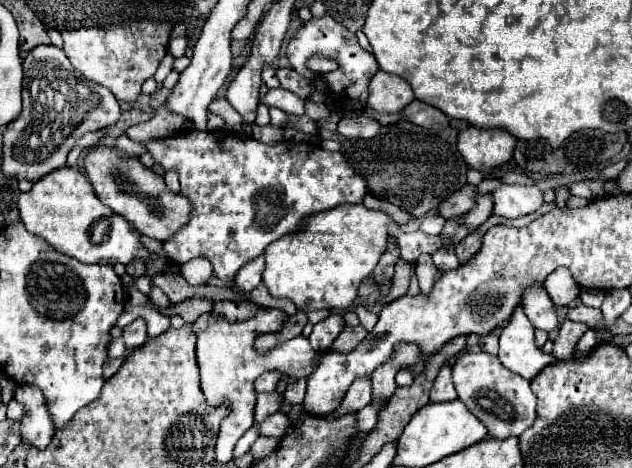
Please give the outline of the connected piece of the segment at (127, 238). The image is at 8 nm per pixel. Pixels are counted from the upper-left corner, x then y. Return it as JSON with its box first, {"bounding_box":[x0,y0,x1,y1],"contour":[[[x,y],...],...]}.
{"bounding_box":[19,167,151,265],"contour":[[[63,167],[35,181],[27,193],[19,195],[19,213],[23,225],[31,233],[43,237],[53,249],[81,263],[103,261],[105,265],[127,265],[133,259],[141,259],[143,263],[151,259],[151,253],[141,243],[139,231],[95,197],[87,177],[79,169]]]}

